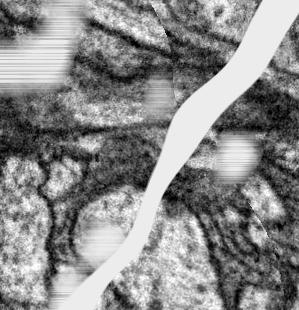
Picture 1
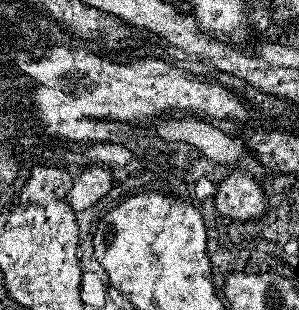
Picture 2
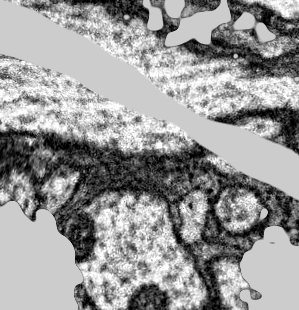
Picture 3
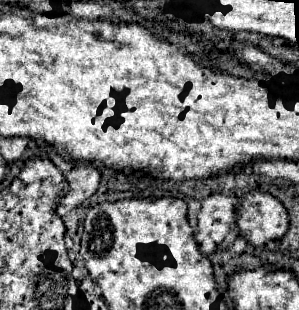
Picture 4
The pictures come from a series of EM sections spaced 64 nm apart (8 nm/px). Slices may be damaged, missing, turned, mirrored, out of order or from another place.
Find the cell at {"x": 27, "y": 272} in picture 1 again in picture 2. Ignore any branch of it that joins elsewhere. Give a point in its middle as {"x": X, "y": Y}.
{"x": 35, "y": 240}

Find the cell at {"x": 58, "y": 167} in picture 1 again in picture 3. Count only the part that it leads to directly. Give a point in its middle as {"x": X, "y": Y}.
{"x": 57, "y": 191}

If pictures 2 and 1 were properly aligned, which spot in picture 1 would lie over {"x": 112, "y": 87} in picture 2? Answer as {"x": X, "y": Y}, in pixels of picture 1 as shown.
{"x": 108, "y": 101}

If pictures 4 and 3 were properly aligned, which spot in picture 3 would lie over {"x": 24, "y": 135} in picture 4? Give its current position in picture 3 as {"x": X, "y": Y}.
{"x": 5, "y": 135}

